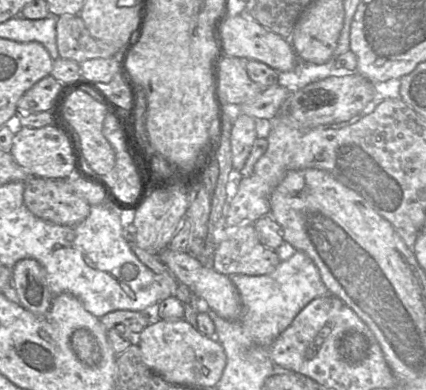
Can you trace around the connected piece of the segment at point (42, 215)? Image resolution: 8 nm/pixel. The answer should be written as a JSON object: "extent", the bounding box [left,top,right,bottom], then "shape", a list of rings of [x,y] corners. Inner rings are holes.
{"extent":[24,177,90,226],"shape":[[[30,177],[24,183],[24,203],[42,220],[57,225],[76,226],[90,213],[90,205],[74,193],[66,180]]]}

